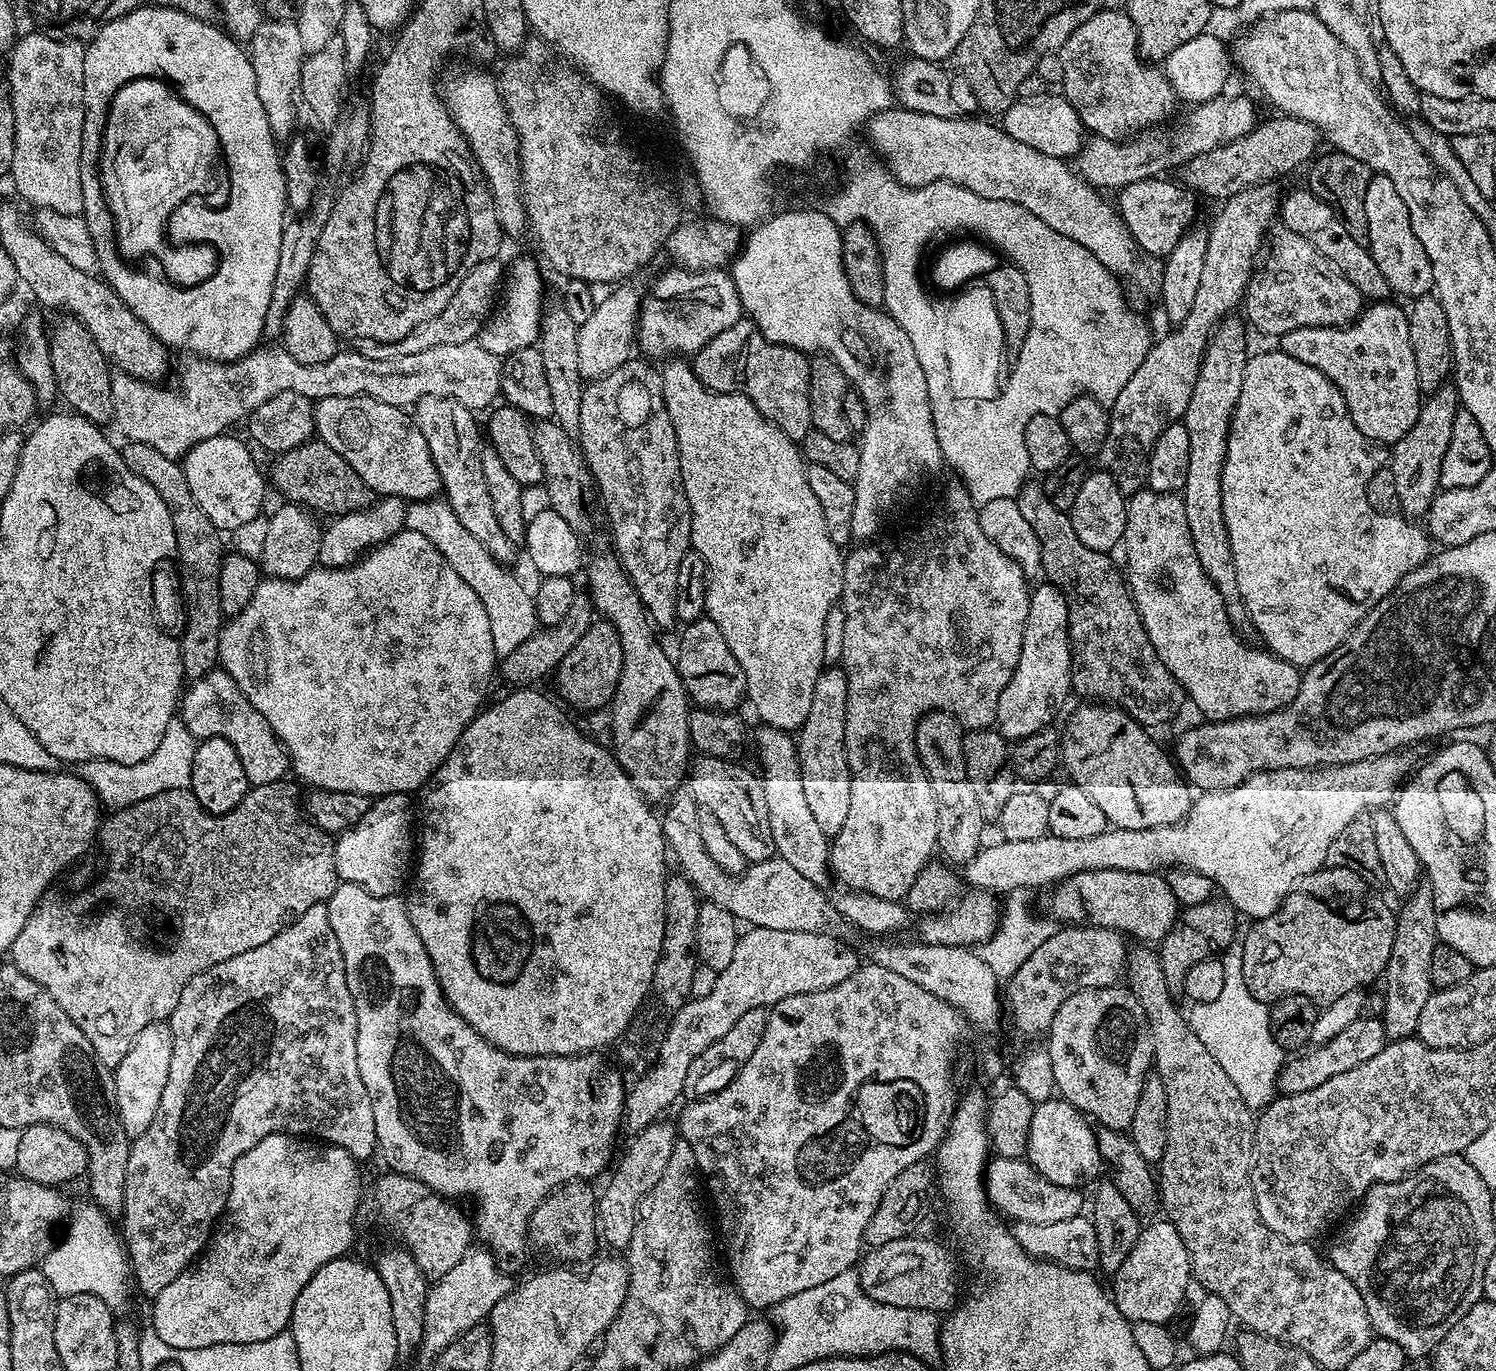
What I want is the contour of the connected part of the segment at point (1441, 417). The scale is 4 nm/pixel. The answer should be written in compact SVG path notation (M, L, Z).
M1455 383L1443 384L1438 391L1431 393L1421 403L1420 413L1414 426L1396 444L1390 448L1390 468L1392 464L1392 488L1396 491L1396 500L1400 503L1399 511L1408 518L1424 518L1440 488L1440 471L1442 458L1446 458L1446 446L1450 446L1450 433L1454 430L1454 414L1461 407L1460 394L1456 391Z

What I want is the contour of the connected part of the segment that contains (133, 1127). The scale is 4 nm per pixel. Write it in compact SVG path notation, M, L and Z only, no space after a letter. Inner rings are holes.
M159 1020L138 1033L134 1046L126 1050L126 1058L114 1070L116 1077L116 1105L122 1130L130 1138L146 1134L154 1114L158 1114L158 1102L162 1102L162 1090L166 1090L166 1078L170 1078L170 1054L174 1054L174 1038L171 1023Z

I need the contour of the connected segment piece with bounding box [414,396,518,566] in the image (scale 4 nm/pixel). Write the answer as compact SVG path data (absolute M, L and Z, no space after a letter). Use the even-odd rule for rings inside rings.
M424 396L414 406L416 425L422 430L422 438L426 438L426 446L430 446L430 454L434 466L440 475L442 496L453 508L454 514L492 555L497 563L508 566L518 552L517 545L502 534L502 526L498 526L498 518L494 518L494 506L490 506L490 494L486 490L486 474L482 474L482 428L476 425L477 417L469 408L462 406L454 398L445 396Z

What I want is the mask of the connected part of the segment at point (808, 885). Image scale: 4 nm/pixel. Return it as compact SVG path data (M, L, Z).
M680 790L667 801L668 809L662 812L662 823L664 826L664 842L669 853L676 855L680 863L679 871L689 880L697 893L705 901L722 906L722 910L736 917L741 925L754 928L765 928L766 930L794 930L795 932L827 932L833 936L843 937L845 935L846 922L834 910L829 893L825 889L814 886L814 882L808 881L803 874L798 874L790 862L786 862L778 855L771 856L769 860L763 860L757 864L749 864L743 874L738 877L726 874L720 866L715 865L714 858L706 854L702 846L702 834L698 831L700 825L701 809L687 790Z

